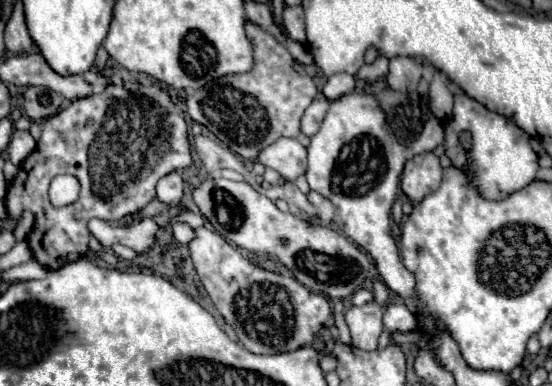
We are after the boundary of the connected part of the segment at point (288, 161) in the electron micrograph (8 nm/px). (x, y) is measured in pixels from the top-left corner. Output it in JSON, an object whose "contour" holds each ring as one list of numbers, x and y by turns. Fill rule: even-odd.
{"contour":[[278,138,272,146,262,150,256,160,268,168,274,168,284,180,290,182,306,172,306,148,294,138]]}

